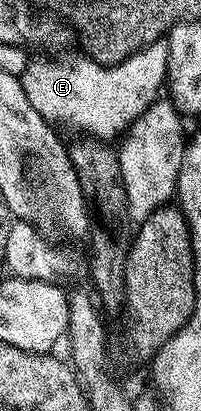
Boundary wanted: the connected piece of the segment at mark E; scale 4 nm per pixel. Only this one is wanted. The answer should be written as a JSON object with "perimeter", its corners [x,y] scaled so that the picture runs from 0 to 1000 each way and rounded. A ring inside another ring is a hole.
{"perimeter":[[[836,100],[761,102],[567,161],[498,161],[438,136],[333,144],[184,141],[124,173],[100,173],[104,212],[154,263],[174,263],[174,273],[194,273],[194,282],[214,282],[229,297],[279,302],[289,309],[328,307],[343,316],[388,316],[378,324],[403,331],[582,341],[682,287],[731,273],[746,255],[786,246],[796,229],[781,226],[796,219],[806,226],[831,200],[821,178],[836,124]]]}

